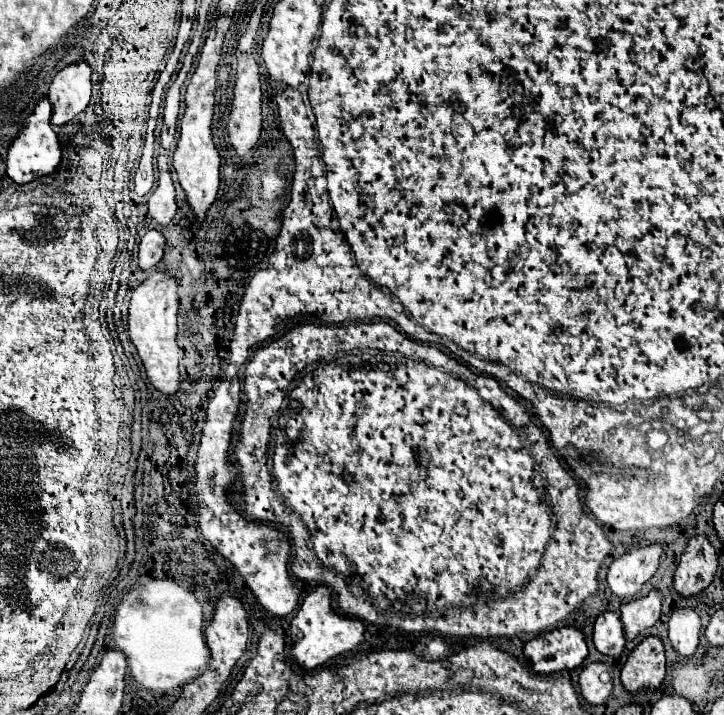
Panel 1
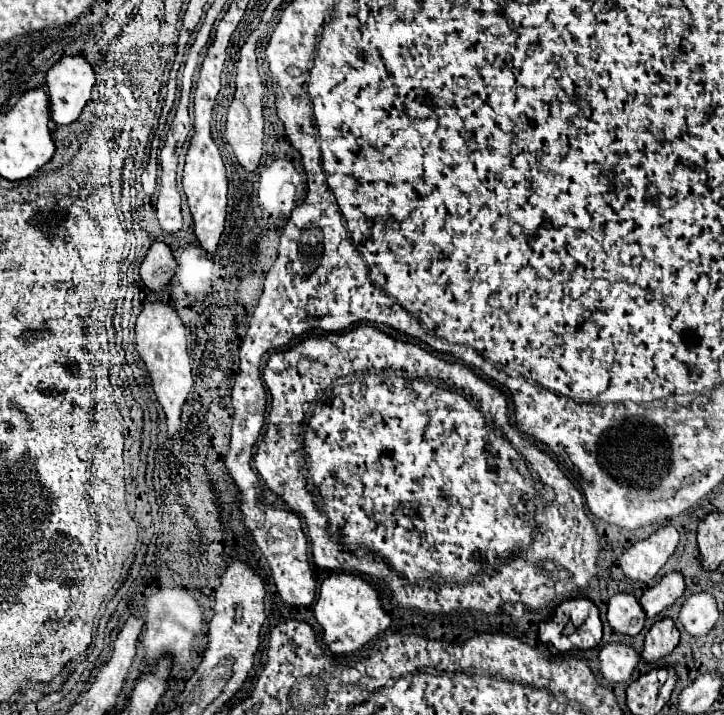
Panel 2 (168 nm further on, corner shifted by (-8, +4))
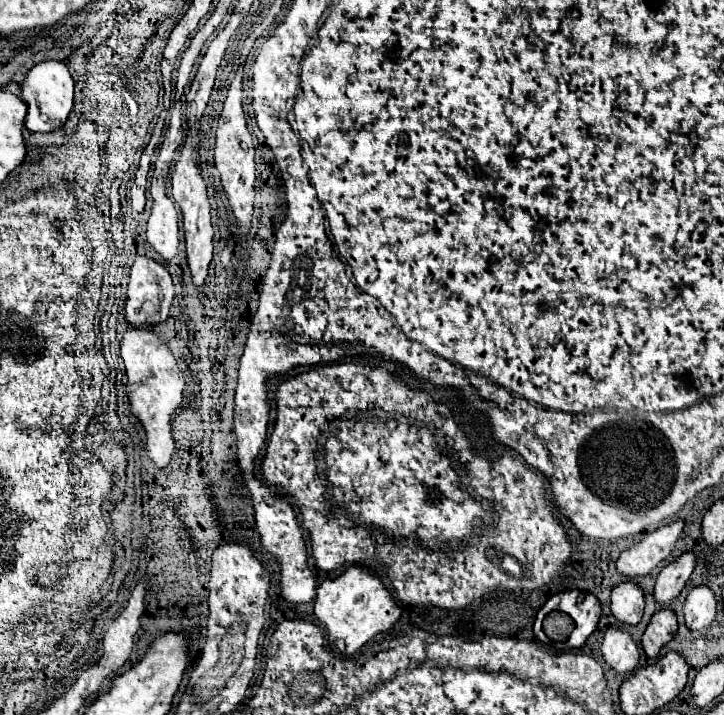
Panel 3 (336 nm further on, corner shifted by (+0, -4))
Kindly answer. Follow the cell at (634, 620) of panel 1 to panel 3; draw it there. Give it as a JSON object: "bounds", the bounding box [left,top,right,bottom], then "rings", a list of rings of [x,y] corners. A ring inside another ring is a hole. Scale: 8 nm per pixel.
{"bounds":[655,551,697,601],"rings":[[[685,551],[681,557],[665,565],[657,577],[655,585],[655,599],[657,601],[671,601],[679,597],[681,589],[685,587],[687,579],[691,577],[693,569],[697,565],[697,557],[691,551]]]}

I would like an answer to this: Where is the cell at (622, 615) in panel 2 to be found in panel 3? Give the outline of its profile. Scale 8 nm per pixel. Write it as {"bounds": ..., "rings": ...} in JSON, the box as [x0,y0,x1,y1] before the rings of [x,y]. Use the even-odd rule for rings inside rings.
{"bounds":[611,581,645,625],"rings":[[[625,581],[615,585],[615,589],[611,591],[611,613],[615,619],[627,625],[637,625],[641,621],[643,607],[645,593],[637,583]]]}

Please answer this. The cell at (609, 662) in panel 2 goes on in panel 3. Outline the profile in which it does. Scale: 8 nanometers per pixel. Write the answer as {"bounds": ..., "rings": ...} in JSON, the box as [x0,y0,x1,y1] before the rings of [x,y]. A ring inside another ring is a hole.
{"bounds":[601,627,639,673],"rings":[[[609,627],[603,635],[601,655],[617,673],[631,673],[639,663],[639,647],[627,631]]]}

